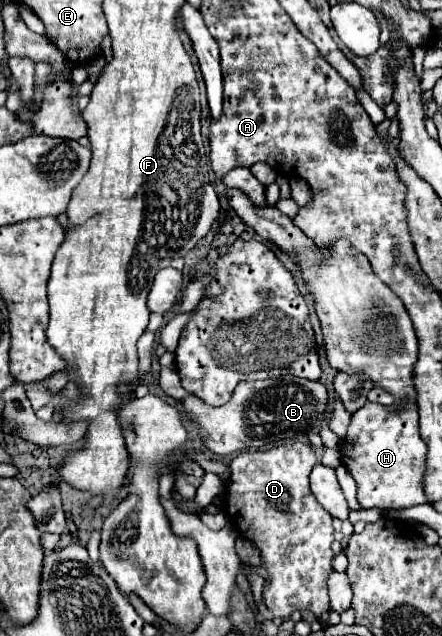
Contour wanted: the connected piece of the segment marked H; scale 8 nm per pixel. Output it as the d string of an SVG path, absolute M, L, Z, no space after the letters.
M366 403L352 415L340 454L341 462L358 485L358 503L364 509L376 507L388 511L424 503L426 445L418 431L418 409L392 413L392 407Z

